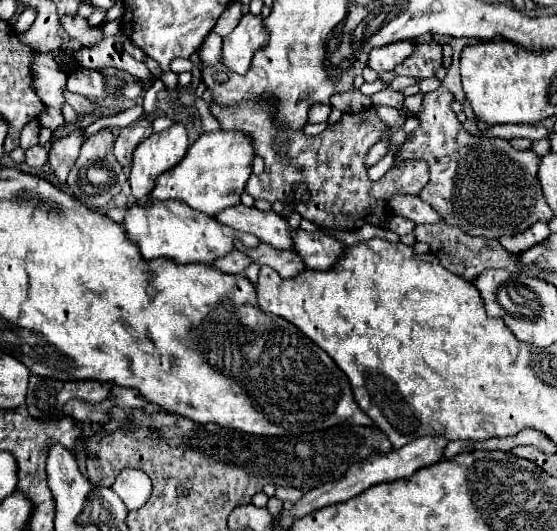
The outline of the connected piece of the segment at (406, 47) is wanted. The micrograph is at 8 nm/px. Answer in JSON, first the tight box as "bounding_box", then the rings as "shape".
{"bounding_box":[367,42,413,76],"shape":[[[395,42],[381,48],[373,48],[367,66],[381,76],[385,72],[395,70],[395,66],[401,64],[411,52],[413,52],[413,42]]]}

